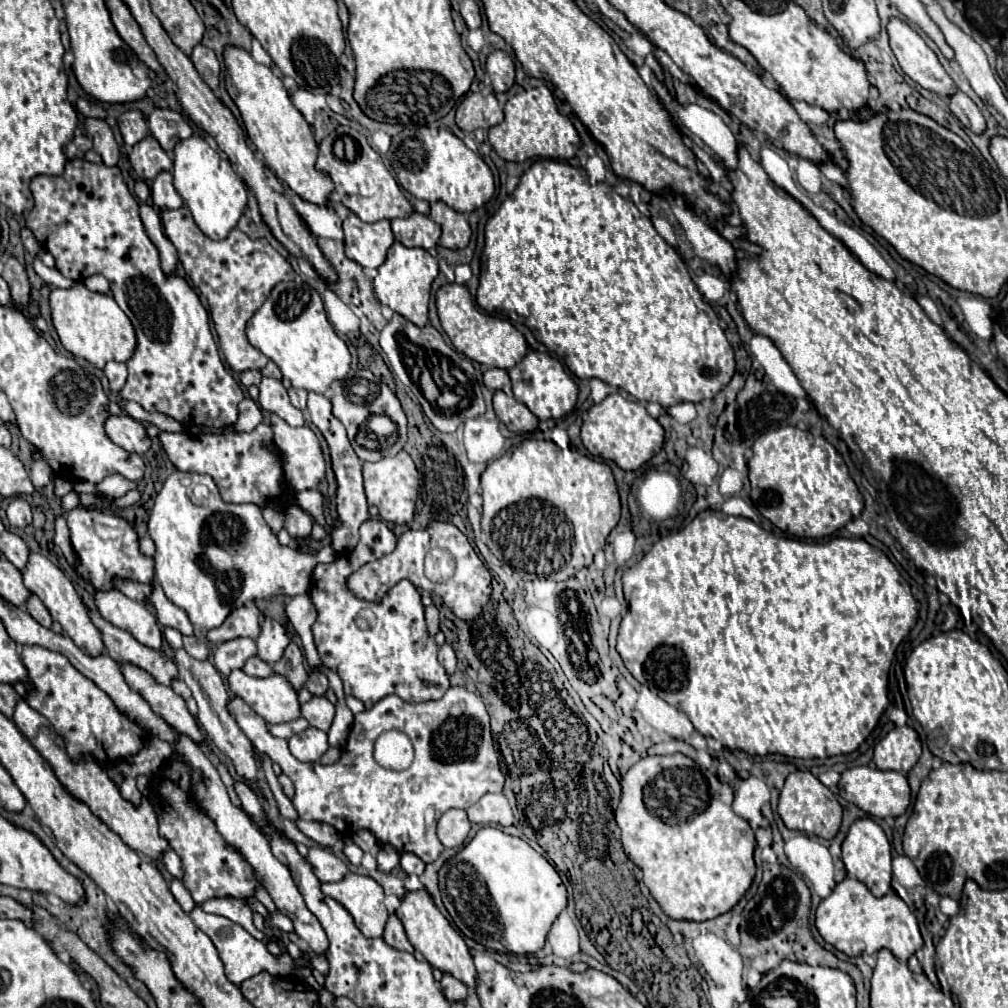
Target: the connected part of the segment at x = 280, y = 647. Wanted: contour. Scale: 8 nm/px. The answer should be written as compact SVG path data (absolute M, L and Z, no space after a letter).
M265 617L261 623L261 635L257 639L257 655L269 665L277 663L283 657L285 647L289 645L289 635L281 623L271 617Z

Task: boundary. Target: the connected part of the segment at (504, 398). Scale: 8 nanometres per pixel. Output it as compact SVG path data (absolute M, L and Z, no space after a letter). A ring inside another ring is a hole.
M495 391L493 409L495 409L495 415L499 417L499 421L505 423L505 427L515 433L533 431L539 423L539 419L523 403L519 403L511 395L505 395L503 391Z

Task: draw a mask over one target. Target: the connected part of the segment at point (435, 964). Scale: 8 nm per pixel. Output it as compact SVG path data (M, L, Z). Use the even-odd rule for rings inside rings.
M425 889L407 893L401 899L401 907L397 909L397 917L401 919L405 933L411 941L411 945L415 947L415 951L419 951L433 969L439 969L441 973L453 975L469 989L477 987L477 969L473 965L473 957L469 953L469 947L465 945L463 937L451 927L451 923L443 917L443 913L435 907L431 895Z

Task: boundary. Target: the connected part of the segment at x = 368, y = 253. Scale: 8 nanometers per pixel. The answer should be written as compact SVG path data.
M355 213L343 221L345 233L345 255L361 267L377 269L393 243L393 233L387 219L377 223L365 223Z

